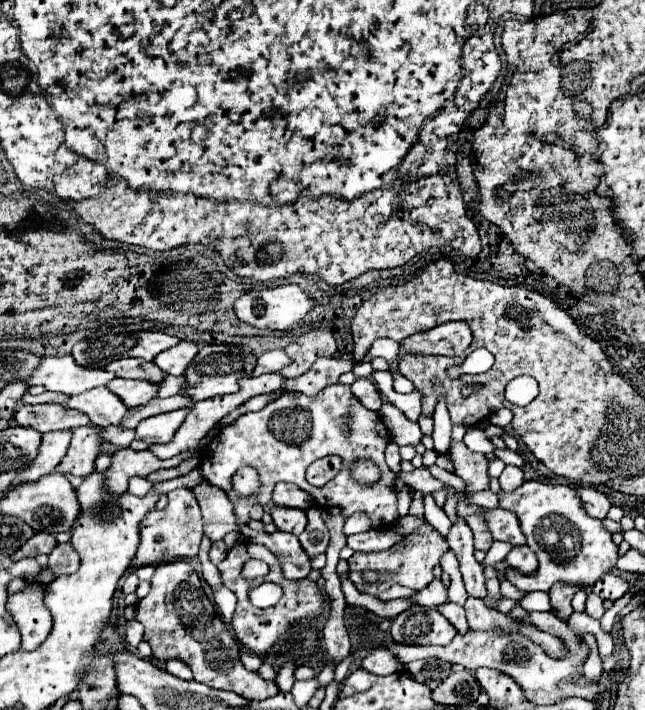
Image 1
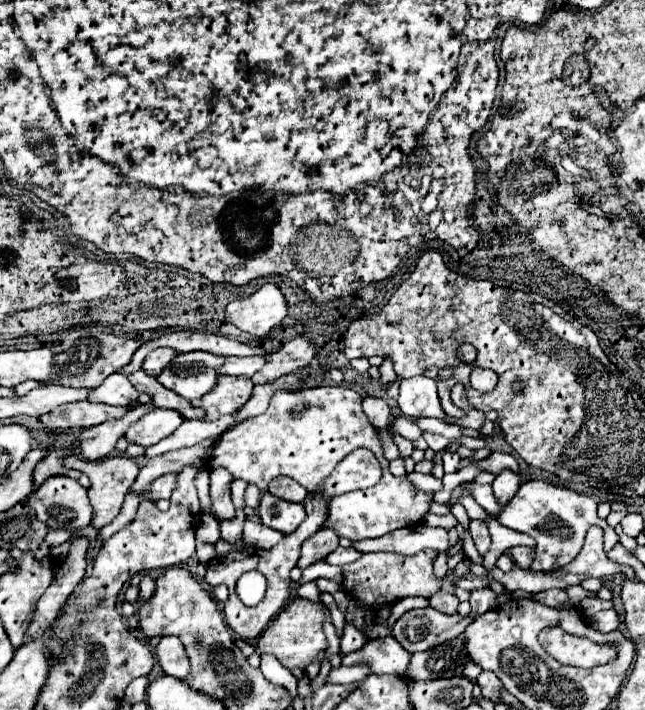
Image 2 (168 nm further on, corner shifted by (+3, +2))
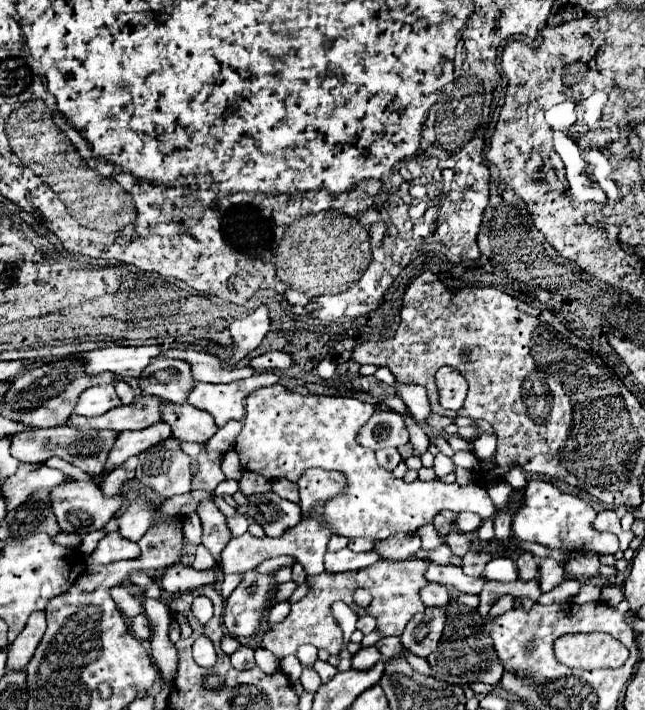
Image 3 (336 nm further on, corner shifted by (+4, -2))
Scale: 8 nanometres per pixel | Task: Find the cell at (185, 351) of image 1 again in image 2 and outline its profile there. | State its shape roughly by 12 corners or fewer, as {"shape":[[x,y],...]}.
{"shape":[[156,349],[144,359],[148,375],[160,375],[176,355],[174,349]]}

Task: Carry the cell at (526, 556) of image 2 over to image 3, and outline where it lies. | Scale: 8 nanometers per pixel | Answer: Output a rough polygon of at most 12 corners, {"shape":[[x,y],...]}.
{"shape":[[531,553],[517,559],[517,577],[531,581],[539,573],[539,561]]}

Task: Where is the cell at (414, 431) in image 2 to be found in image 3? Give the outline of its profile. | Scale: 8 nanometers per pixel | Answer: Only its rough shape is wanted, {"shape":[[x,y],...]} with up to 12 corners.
{"shape":[[377,409],[359,429],[359,445],[367,449],[409,443],[399,413]]}

